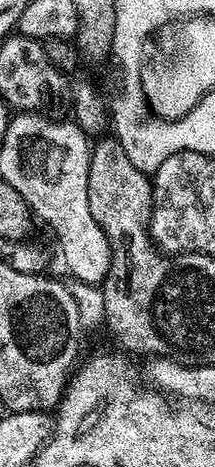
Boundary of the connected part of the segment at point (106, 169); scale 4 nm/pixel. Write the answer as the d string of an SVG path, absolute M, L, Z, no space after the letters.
M106 136L95 141L90 151L88 168L88 208L92 208L92 217L98 221L103 232L114 236L116 222L124 232L130 232L130 220L148 222L152 216L153 201L154 188L147 171L132 164L128 152L124 152L117 137Z

